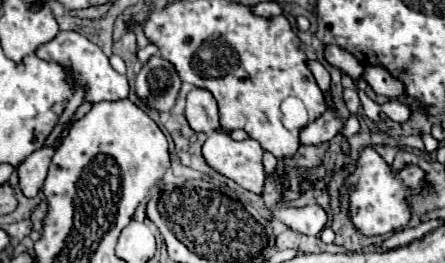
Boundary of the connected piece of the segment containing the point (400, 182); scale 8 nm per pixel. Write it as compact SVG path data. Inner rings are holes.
M364 148L360 154L360 160L356 164L356 172L348 176L346 186L354 184L354 190L350 194L350 212L352 222L358 230L362 230L366 236L382 236L394 230L400 230L410 220L410 208L408 208L408 194L416 194L424 190L424 172L416 166L406 166L402 172L392 172L392 168L378 156L374 148Z

